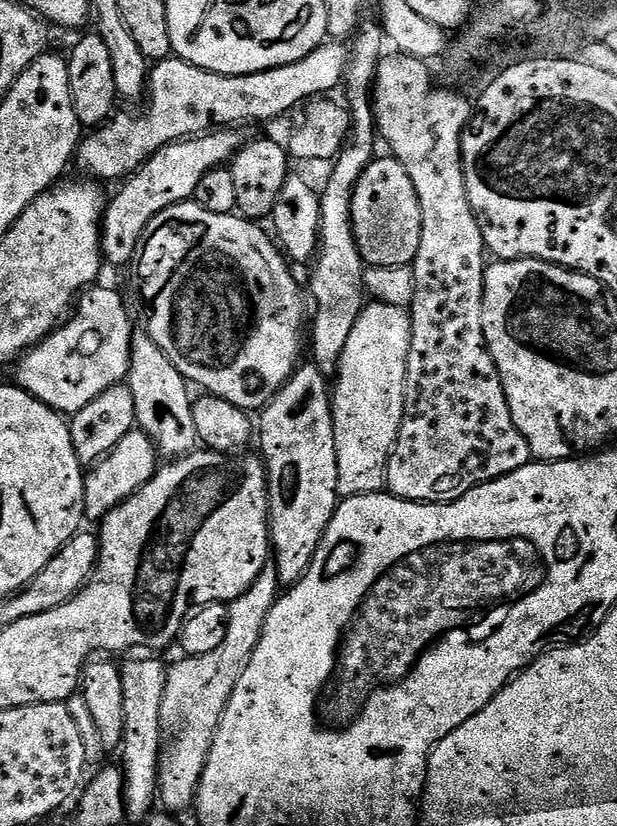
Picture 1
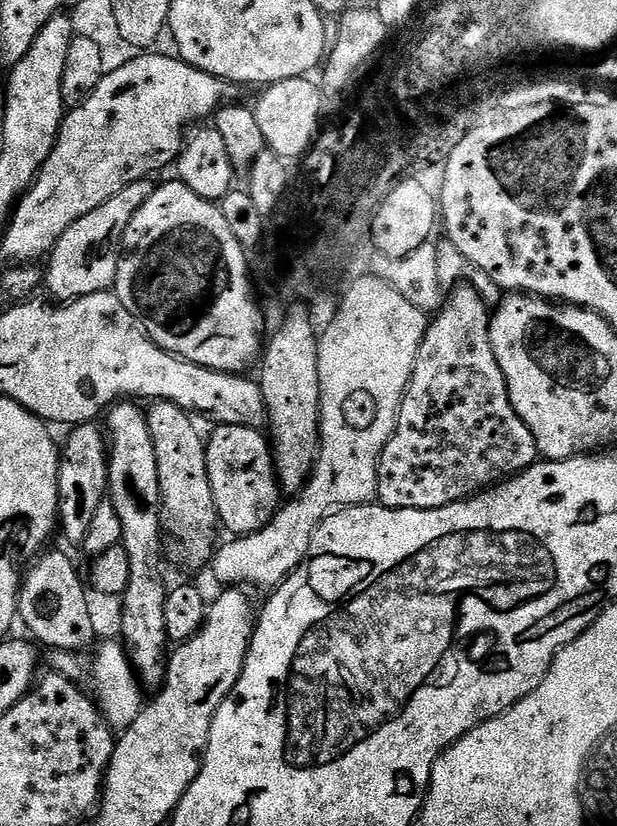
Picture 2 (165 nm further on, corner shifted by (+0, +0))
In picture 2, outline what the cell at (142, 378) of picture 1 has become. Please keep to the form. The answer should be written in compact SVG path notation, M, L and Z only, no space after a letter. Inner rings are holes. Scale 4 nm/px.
M170 401L153 403L146 415L158 459L161 529L167 537L172 536L172 550L184 567L190 570L205 569L218 546L216 528L219 525L209 472L206 470L207 445L203 437L200 438L191 415Z

